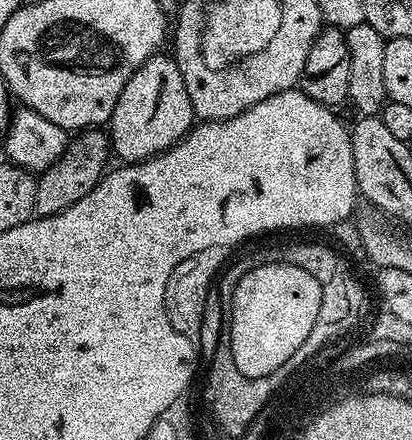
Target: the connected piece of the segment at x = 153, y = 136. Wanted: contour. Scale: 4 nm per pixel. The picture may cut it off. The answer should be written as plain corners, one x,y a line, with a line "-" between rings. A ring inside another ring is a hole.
159,51
154,56
149,57
144,64
138,68
132,75
132,79
128,79
128,83
124,87
124,91
120,91
120,99
116,103
116,111
112,111
110,120
108,122
108,136
110,139
110,148
115,158
119,157
119,162
133,163
135,161
146,161
149,157
154,157
158,153
164,153
182,140
196,124
196,118
194,116
194,108
192,107
192,99
188,99
188,87
184,87
184,75
180,75
180,67
174,62
173,56
167,55
165,52

